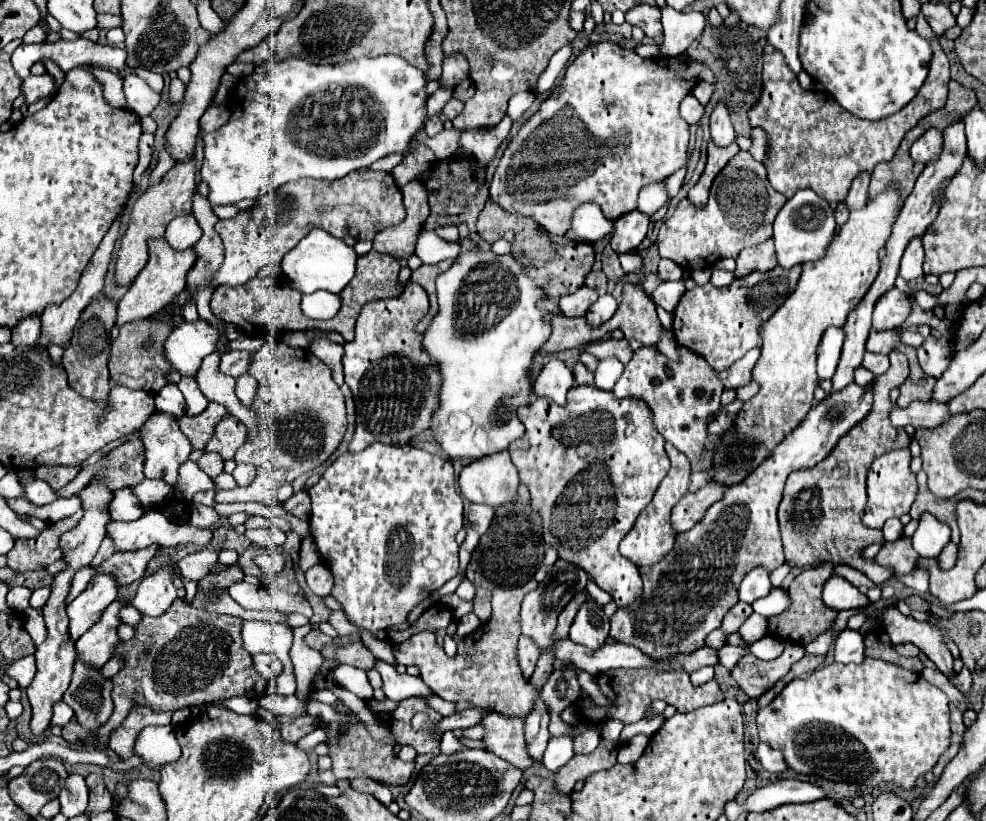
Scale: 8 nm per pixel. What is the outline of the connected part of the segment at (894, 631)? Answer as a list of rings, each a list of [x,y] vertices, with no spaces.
[[[895,607],[883,609],[879,623],[889,633],[893,645],[913,643],[937,665],[937,669],[943,675],[947,675],[947,677],[953,675],[953,657],[951,657],[951,651],[947,649],[941,633],[937,629],[933,629],[929,623],[915,621],[913,617],[903,615]]]

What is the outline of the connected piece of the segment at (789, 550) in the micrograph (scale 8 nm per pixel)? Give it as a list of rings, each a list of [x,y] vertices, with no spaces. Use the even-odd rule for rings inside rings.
[[[891,351],[889,359],[889,371],[873,379],[873,407],[867,417],[859,421],[847,435],[843,435],[835,449],[821,463],[817,463],[817,467],[793,471],[787,479],[783,501],[779,505],[779,527],[783,537],[785,563],[791,567],[833,561],[859,569],[875,585],[881,585],[891,577],[887,567],[881,567],[875,559],[865,559],[861,555],[861,551],[869,545],[884,544],[881,529],[871,529],[861,523],[867,505],[867,471],[871,463],[883,453],[911,445],[911,437],[905,433],[905,429],[895,427],[889,421],[889,413],[893,409],[889,391],[893,387],[899,387],[907,379],[907,357],[899,351]]]

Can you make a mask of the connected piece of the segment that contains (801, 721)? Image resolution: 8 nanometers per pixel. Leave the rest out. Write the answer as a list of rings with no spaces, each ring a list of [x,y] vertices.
[[[871,657],[861,665],[831,663],[807,677],[793,679],[767,707],[759,709],[755,721],[759,739],[779,749],[791,769],[829,781],[865,783],[869,787],[897,783],[903,789],[911,789],[923,773],[933,769],[951,743],[947,695],[927,683],[919,673]]]

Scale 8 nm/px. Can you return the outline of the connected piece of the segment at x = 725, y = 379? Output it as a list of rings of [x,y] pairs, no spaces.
[[[751,349],[743,359],[733,363],[733,367],[725,371],[717,371],[717,377],[721,379],[725,389],[739,389],[751,381],[751,369],[755,367],[757,359],[761,355],[761,349]]]

